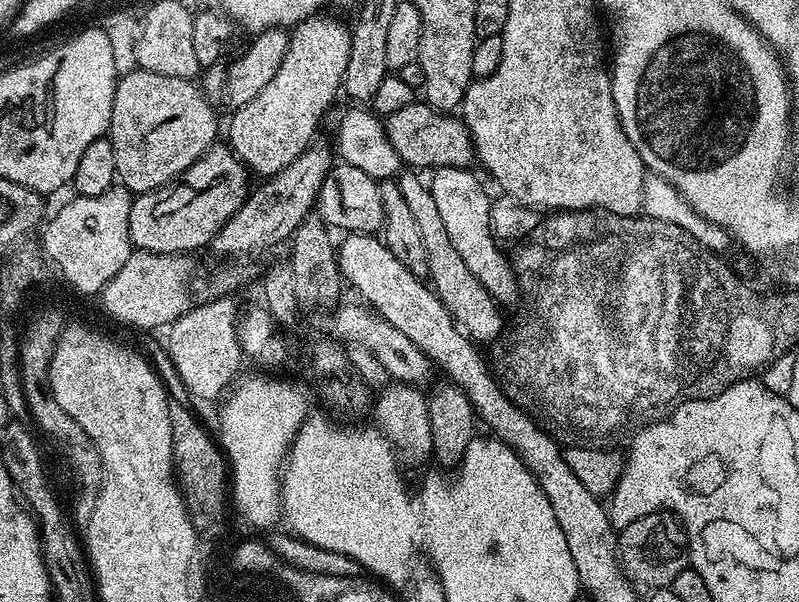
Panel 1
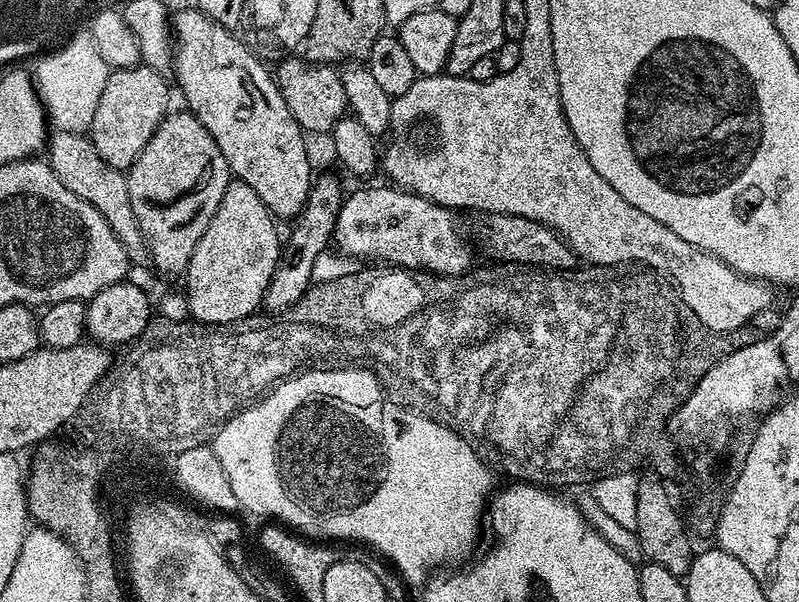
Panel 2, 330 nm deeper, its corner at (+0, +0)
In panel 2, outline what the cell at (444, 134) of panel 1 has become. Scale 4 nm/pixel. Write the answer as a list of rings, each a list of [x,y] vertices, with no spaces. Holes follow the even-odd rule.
[[[284,58],[277,68],[274,68],[274,79],[277,86],[280,88],[282,98],[286,102],[286,106],[290,110],[290,114],[294,114],[294,118],[300,123],[300,127],[305,133],[324,132],[331,133],[335,124],[346,116],[349,111],[348,98],[346,90],[340,81],[340,72],[335,67],[326,64],[309,63],[307,59],[299,58],[300,60],[292,60],[296,58]]]

